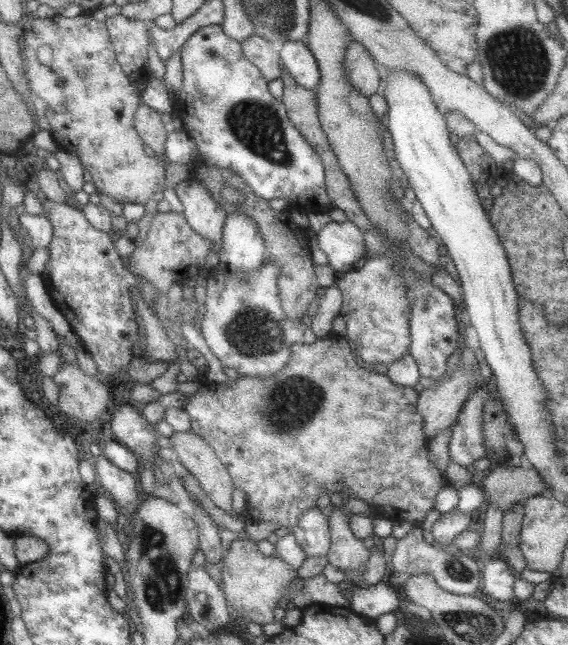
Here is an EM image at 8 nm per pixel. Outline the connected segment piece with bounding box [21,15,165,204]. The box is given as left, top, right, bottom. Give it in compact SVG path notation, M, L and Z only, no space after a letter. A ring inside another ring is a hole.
M81 15L79 17L65 18L61 16L53 16L51 18L39 19L35 16L29 16L24 22L25 31L21 38L22 45L22 56L25 63L25 74L28 80L28 88L33 95L33 98L41 99L47 106L45 106L45 112L43 116L47 119L47 124L49 125L48 132L53 136L54 141L58 143L60 149L64 149L69 153L74 153L82 168L87 170L92 176L92 183L96 188L97 193L107 194L107 198L111 198L118 203L135 203L135 204L145 204L153 196L154 192L162 192L164 186L164 168L165 161L162 157L154 156L150 158L143 152L142 139L137 135L134 130L134 113L140 104L140 94L135 88L134 82L121 70L120 64L116 60L114 50L110 44L109 33L106 32L106 24L101 21L93 20L91 16ZM42 44L48 44L52 49L52 61L49 66L45 66L37 60L35 52L38 46Z

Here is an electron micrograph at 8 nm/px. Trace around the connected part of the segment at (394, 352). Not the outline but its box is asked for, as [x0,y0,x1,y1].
[333,254,411,364]

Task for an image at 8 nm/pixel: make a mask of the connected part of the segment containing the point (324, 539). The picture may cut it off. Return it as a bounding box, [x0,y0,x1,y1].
[289,507,331,556]

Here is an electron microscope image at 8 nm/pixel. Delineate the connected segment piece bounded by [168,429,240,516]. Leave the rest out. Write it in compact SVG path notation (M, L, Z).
M190 429L185 432L172 432L168 436L168 440L178 460L194 477L194 482L200 487L199 489L204 493L208 503L221 508L229 516L238 516L240 511L231 507L231 492L234 489L232 480L227 469L219 462L213 450L207 446L207 442L201 436L193 434Z

